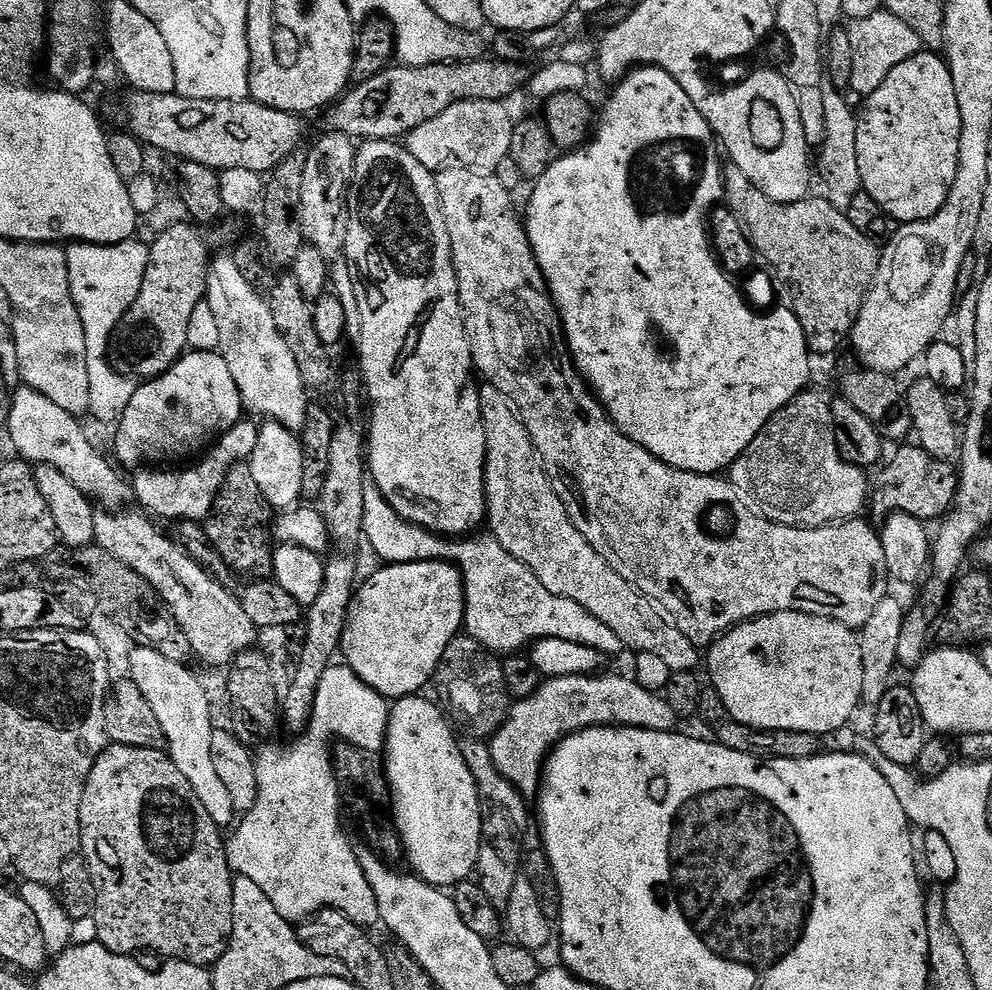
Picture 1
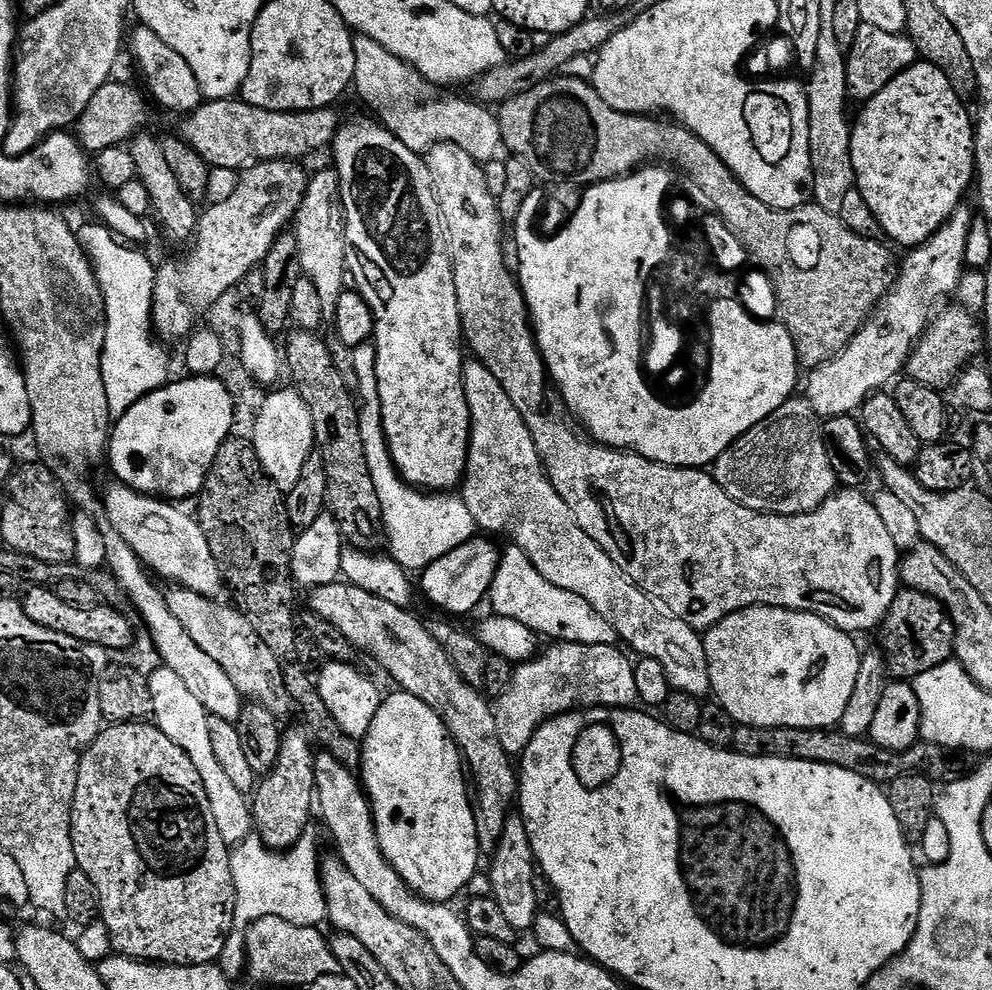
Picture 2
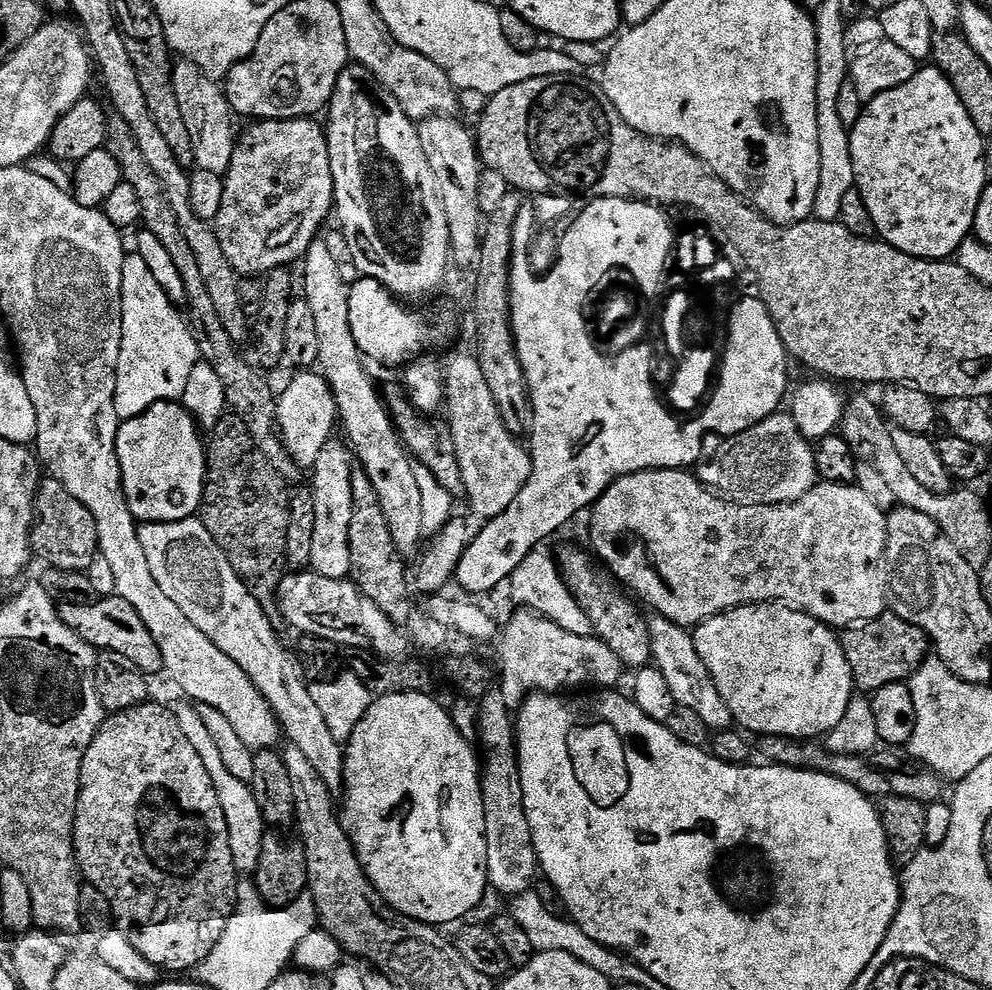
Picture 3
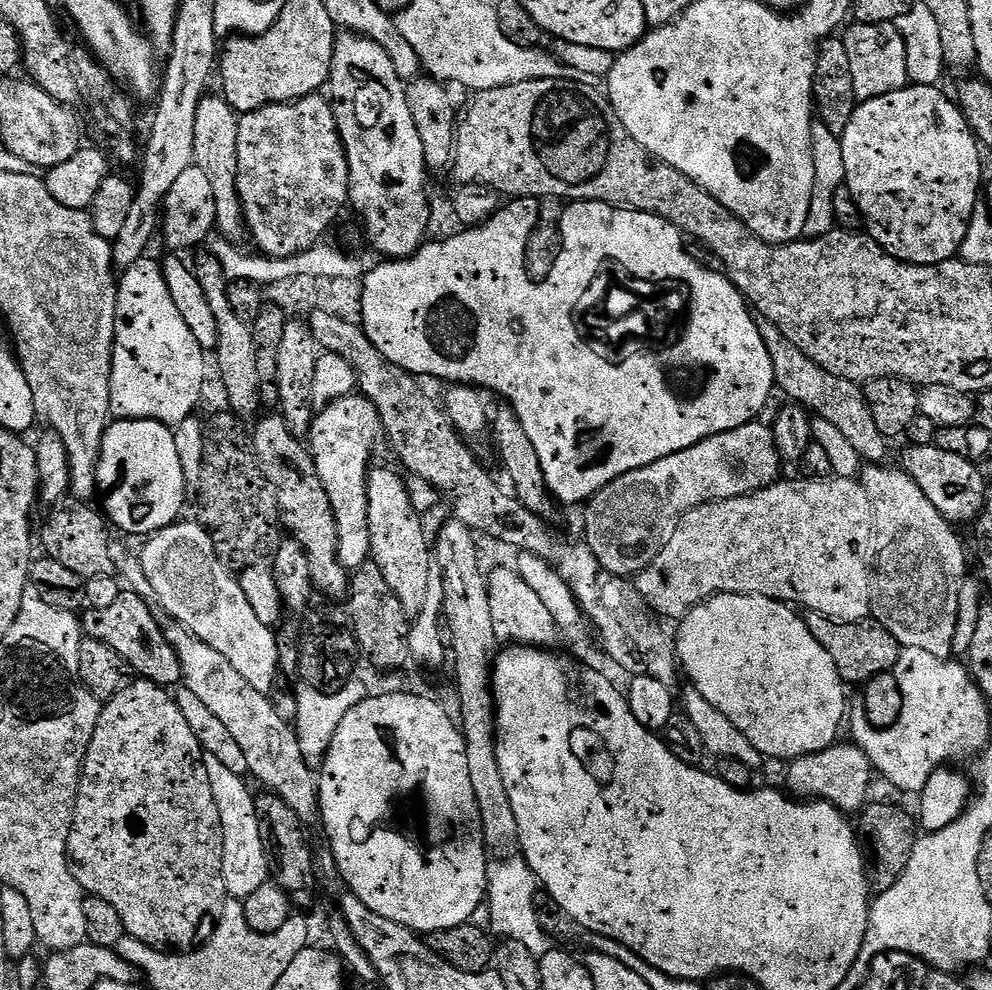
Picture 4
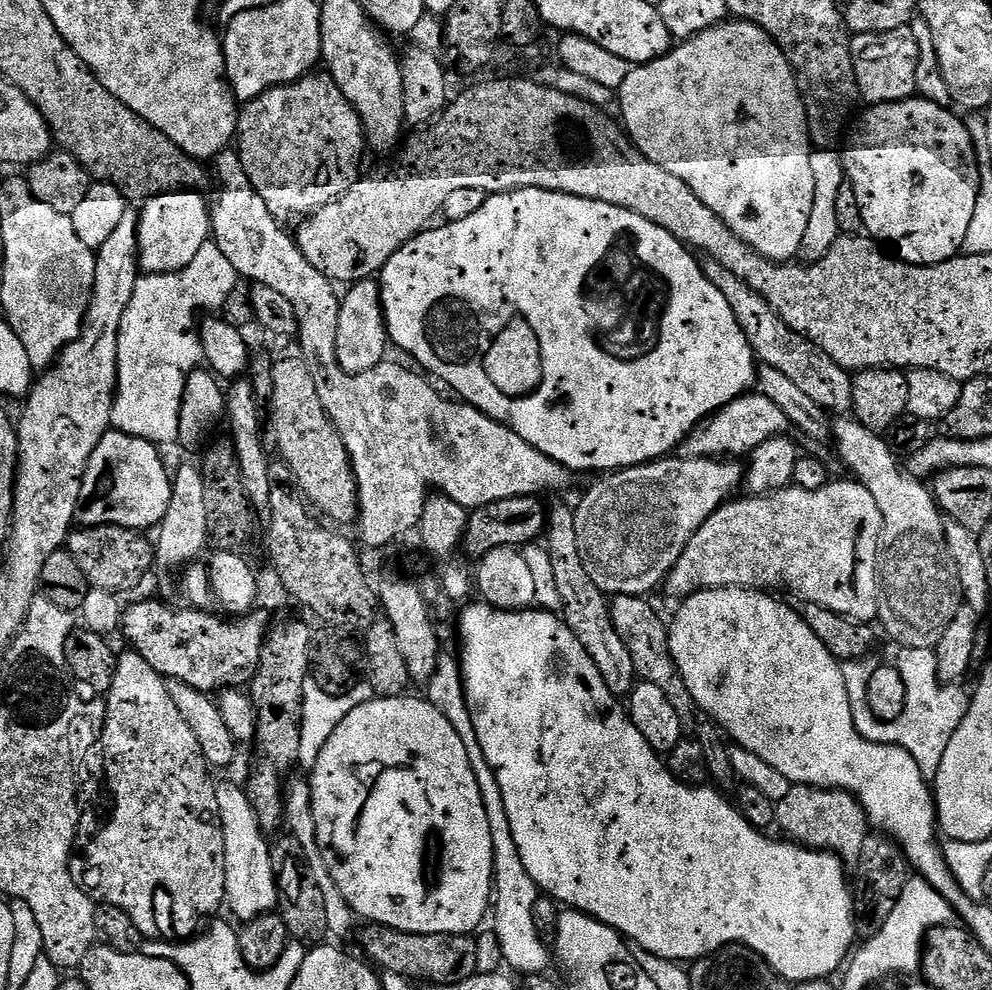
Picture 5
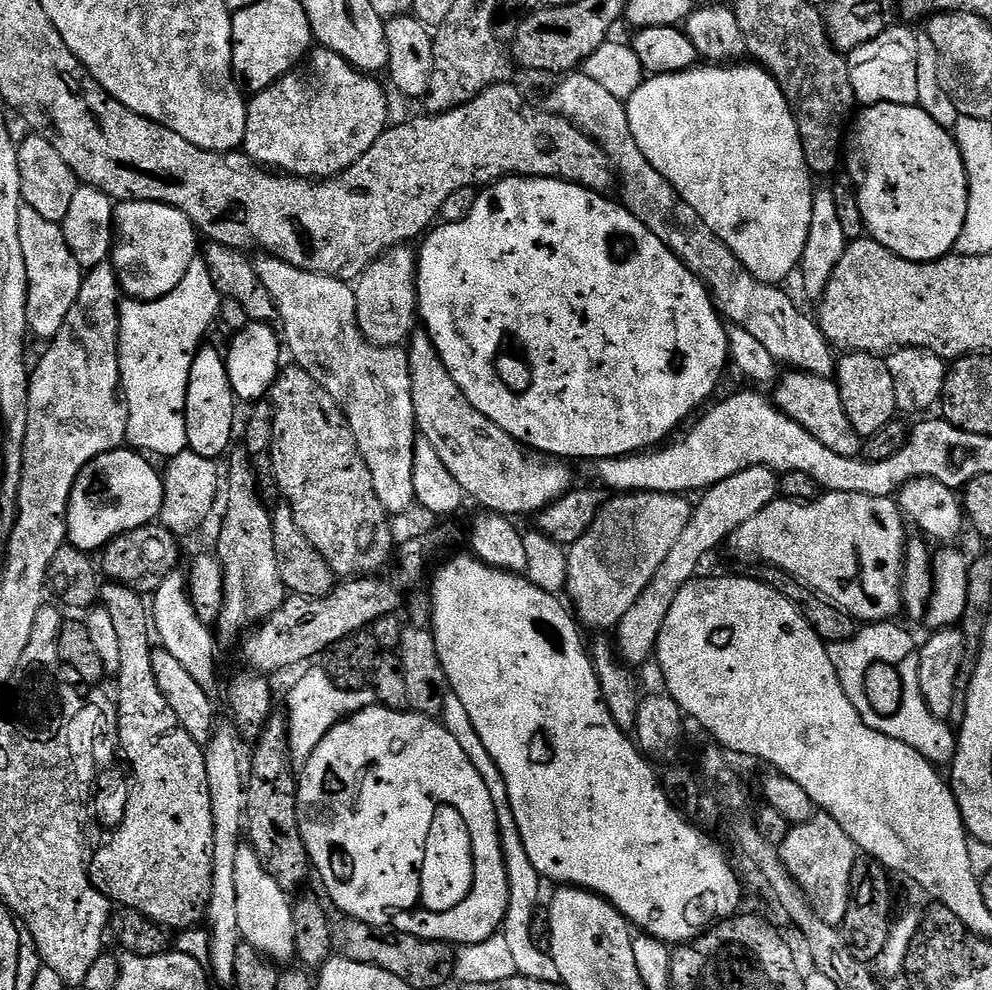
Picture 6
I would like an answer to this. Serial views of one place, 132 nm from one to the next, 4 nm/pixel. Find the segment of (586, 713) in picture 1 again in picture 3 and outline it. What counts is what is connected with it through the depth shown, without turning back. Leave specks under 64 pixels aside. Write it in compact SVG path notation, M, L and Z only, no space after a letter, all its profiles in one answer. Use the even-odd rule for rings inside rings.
M516 610L516 613L514 613L513 616L509 618L508 625L506 625L506 626L505 626L505 624L503 625L502 631L499 633L499 636L498 636L498 645L499 644L500 644L500 668L499 668L499 664L498 664L498 690L502 694L502 698L506 702L506 706L510 709L513 709L513 710L519 709L520 705L524 703L524 699L526 699L527 696L531 696L533 692L550 692L553 694L560 694L560 693L563 693L565 690L583 689L583 688L580 688L583 686L583 684L592 684L592 685L588 685L588 686L595 686L597 689L600 689L600 690L615 689L617 687L617 685L619 685L616 683L619 682L620 675L622 675L623 672L626 672L626 665L620 661L620 659L618 658L618 654L614 654L614 650L610 650L610 646L606 646L606 642L602 642L600 639L597 638L597 636L595 634L593 634L591 636L583 636L582 634L570 634L566 630L562 630L562 626L558 626L554 622L550 622L546 617L539 616L539 614L537 614L536 612L530 612L527 610Z

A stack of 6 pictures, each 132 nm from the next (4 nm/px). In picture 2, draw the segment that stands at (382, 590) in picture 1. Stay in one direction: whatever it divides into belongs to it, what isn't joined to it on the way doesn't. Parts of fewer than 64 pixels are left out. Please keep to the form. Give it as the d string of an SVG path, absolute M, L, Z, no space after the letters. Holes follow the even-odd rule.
M473 538L467 540L462 546L458 546L454 550L450 550L450 554L446 554L442 558L438 558L433 564L428 565L419 573L420 584L418 580L418 588L424 596L436 608L445 608L452 616L464 616L467 612L472 612L480 603L485 603L486 597L491 593L492 583L496 577L496 571L500 565L502 555L501 549L495 548L488 538Z

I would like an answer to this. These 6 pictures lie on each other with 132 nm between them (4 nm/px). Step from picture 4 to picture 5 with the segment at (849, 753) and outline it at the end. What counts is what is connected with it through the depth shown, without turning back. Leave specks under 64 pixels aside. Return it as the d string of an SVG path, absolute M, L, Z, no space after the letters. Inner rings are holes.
M793 784L790 794L776 801L776 824L789 841L830 852L848 866L856 865L862 842L870 834L870 821L855 796L838 788L815 788L809 784Z

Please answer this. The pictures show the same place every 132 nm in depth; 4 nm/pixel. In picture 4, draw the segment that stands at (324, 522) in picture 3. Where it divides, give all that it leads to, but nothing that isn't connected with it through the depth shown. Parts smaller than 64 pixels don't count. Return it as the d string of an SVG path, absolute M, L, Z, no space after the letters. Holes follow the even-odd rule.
M362 394L334 400L315 413L310 429L310 451L316 459L318 478L330 494L330 506L338 522L340 560L350 570L369 563L372 535L368 529L368 474L372 451L382 440L380 414ZM369 463L369 464L368 464Z

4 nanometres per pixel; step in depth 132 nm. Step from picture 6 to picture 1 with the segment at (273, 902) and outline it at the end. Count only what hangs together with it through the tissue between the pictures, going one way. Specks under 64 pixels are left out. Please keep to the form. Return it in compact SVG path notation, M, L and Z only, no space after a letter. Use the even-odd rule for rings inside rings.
M139 646L131 649L132 657L128 660L130 678L146 694L146 702L154 714L158 714L158 726L162 726L166 751L172 757L178 770L194 786L194 794L198 794L198 802L206 806L206 814L214 818L221 826L231 825L237 819L238 813L230 802L230 793L222 778L218 778L218 770L214 770L214 758L210 758L210 738L214 731L212 724L212 708L208 705L208 692L200 685L200 680L191 672L191 667L170 662L162 654L149 648Z

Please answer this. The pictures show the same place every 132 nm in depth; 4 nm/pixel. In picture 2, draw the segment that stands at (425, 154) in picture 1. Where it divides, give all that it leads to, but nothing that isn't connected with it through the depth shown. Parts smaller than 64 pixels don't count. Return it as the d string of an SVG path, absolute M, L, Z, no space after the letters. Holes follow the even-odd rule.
M357 35L354 39L354 78L352 79L354 92L357 92L370 107L376 111L375 119L383 124L388 131L406 146L406 150L414 150L427 154L431 148L439 144L457 144L470 154L470 158L487 162L497 159L501 151L500 121L497 113L491 107L485 106L475 99L463 100L460 96L440 96L441 89L428 80L406 61L390 54L386 46L378 46L374 38Z

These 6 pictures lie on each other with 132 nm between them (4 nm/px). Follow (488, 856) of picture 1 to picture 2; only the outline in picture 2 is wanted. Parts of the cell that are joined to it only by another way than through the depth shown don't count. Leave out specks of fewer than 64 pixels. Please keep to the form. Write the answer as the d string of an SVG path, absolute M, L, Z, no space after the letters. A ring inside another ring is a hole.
M337 582L318 586L311 589L307 607L318 618L330 622L352 643L353 649L365 652L373 656L390 675L396 679L395 687L402 692L414 694L414 698L422 698L438 718L446 726L446 730L452 735L457 750L460 751L460 758L464 761L466 779L468 782L468 796L472 799L474 810L474 826L478 830L478 846L481 853L491 854L496 851L498 838L502 838L502 826L506 826L506 818L513 815L514 805L518 800L518 772L514 767L513 757L502 750L502 741L498 738L498 729L494 723L493 705L489 697L479 687L468 684L463 680L462 674L455 668L454 662L447 656L443 643L415 616L415 611L407 608L399 608L391 602L383 601L366 590L347 582Z

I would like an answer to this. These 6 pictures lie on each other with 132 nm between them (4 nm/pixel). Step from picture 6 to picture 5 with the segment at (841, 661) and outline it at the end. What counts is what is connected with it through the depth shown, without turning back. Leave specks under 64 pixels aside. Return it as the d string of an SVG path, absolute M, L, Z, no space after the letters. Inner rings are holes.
M900 648L898 654L900 657L894 660L894 666L902 674L902 682L906 682L906 710L902 710L897 720L881 720L874 714L870 702L866 701L871 675L880 668L881 661L869 654L863 659L841 663L855 729L870 742L893 744L906 750L912 755L914 762L918 762L922 774L934 778L938 774L938 766L942 766L942 754L946 754L950 738L954 738L954 730L958 730L962 718L966 718L970 696L956 684L942 683L933 649Z

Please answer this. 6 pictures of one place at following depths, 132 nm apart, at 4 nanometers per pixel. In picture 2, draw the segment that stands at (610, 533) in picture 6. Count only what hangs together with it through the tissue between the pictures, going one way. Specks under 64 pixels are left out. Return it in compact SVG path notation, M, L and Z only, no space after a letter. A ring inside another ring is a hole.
M806 398L788 400L774 414L770 414L758 426L746 430L716 460L714 475L718 486L726 490L734 502L755 512L769 512L771 516L797 516L803 512L813 512L822 502L826 502L837 491L834 466L830 466L830 454L826 454L822 418L810 406Z

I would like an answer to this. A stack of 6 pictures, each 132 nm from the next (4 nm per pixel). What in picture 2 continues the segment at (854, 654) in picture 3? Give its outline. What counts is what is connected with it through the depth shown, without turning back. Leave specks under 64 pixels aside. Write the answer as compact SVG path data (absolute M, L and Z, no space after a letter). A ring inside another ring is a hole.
M913 588L897 591L890 610L884 615L884 623L878 629L880 635L879 651L883 652L884 660L888 663L888 675L900 682L911 682L917 676L926 674L926 670L934 670L934 666L942 666L953 659L956 650L956 631L948 611L930 594L922 594Z

